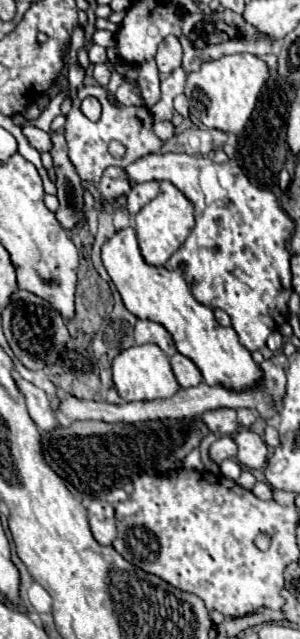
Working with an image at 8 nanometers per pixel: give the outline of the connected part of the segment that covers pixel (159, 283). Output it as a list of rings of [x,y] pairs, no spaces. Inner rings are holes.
[[[125,229],[115,233],[101,251],[103,265],[115,283],[123,305],[129,313],[139,319],[149,319],[163,325],[181,355],[189,357],[201,371],[203,381],[211,387],[221,385],[231,391],[253,389],[257,381],[263,379],[261,367],[253,361],[251,353],[237,341],[237,333],[233,327],[223,327],[215,321],[213,311],[201,305],[189,291],[185,279],[179,271],[167,271],[165,267],[147,265],[141,259],[137,237],[133,229]]]

